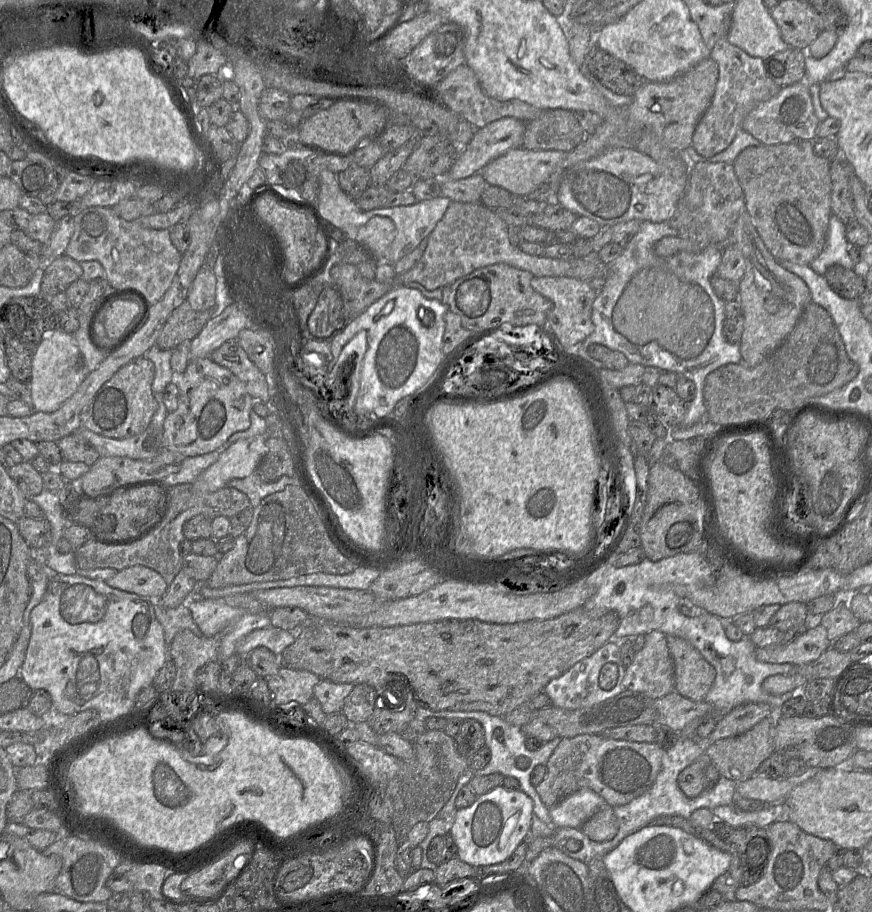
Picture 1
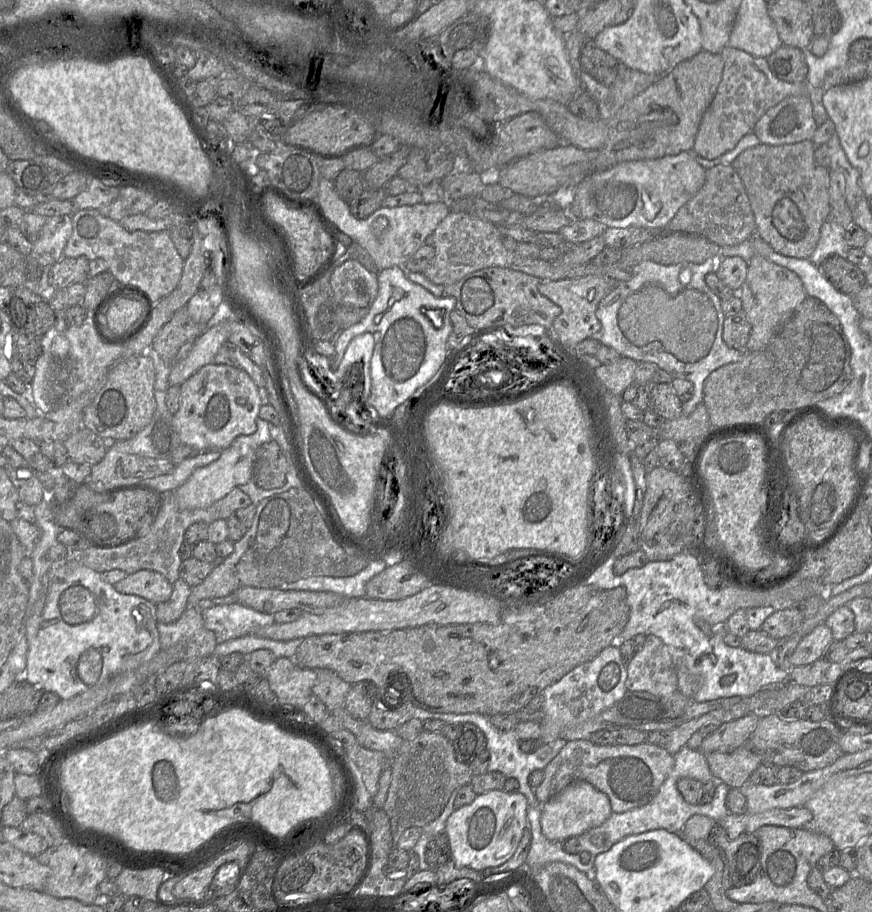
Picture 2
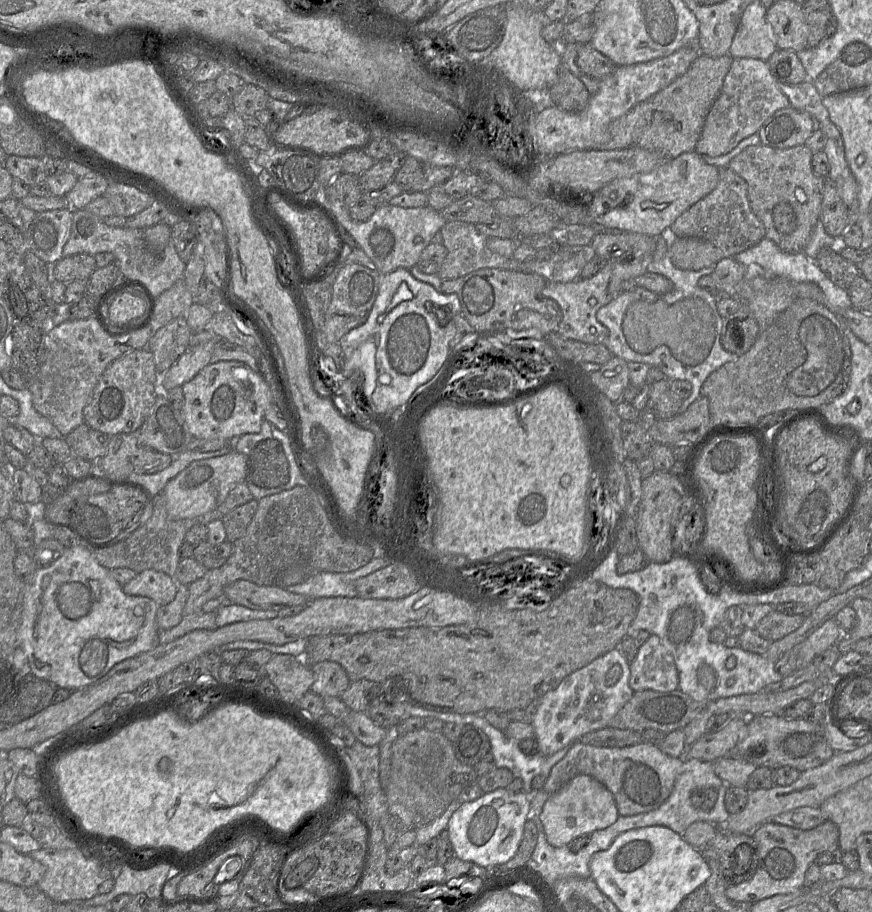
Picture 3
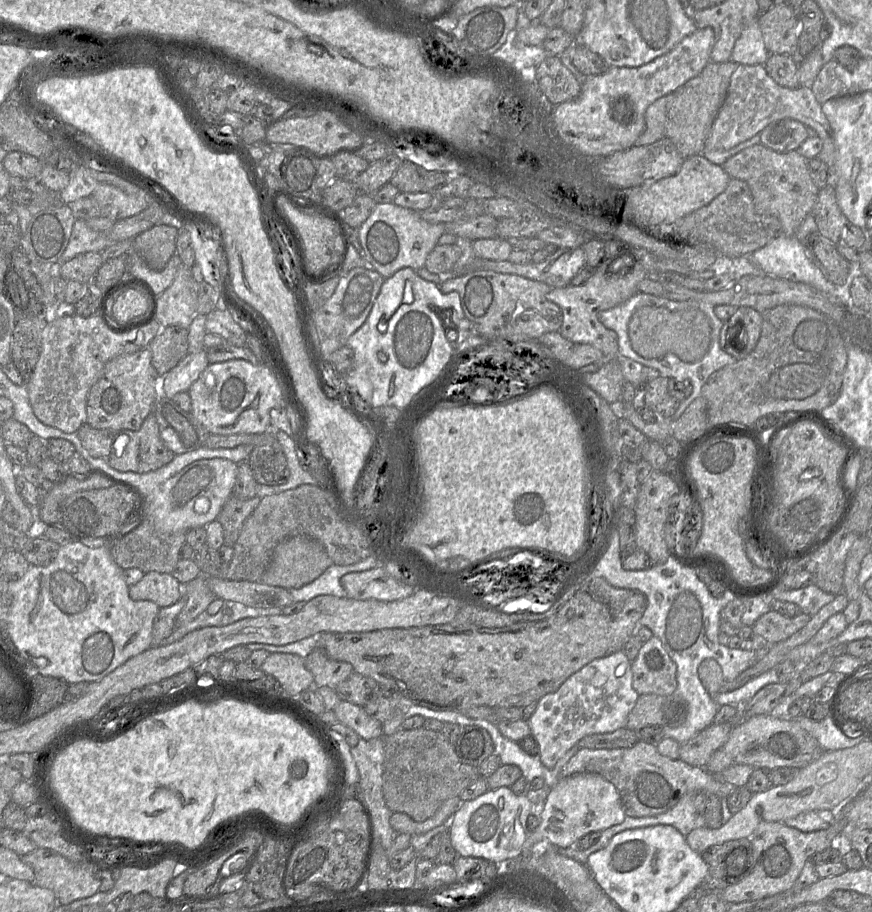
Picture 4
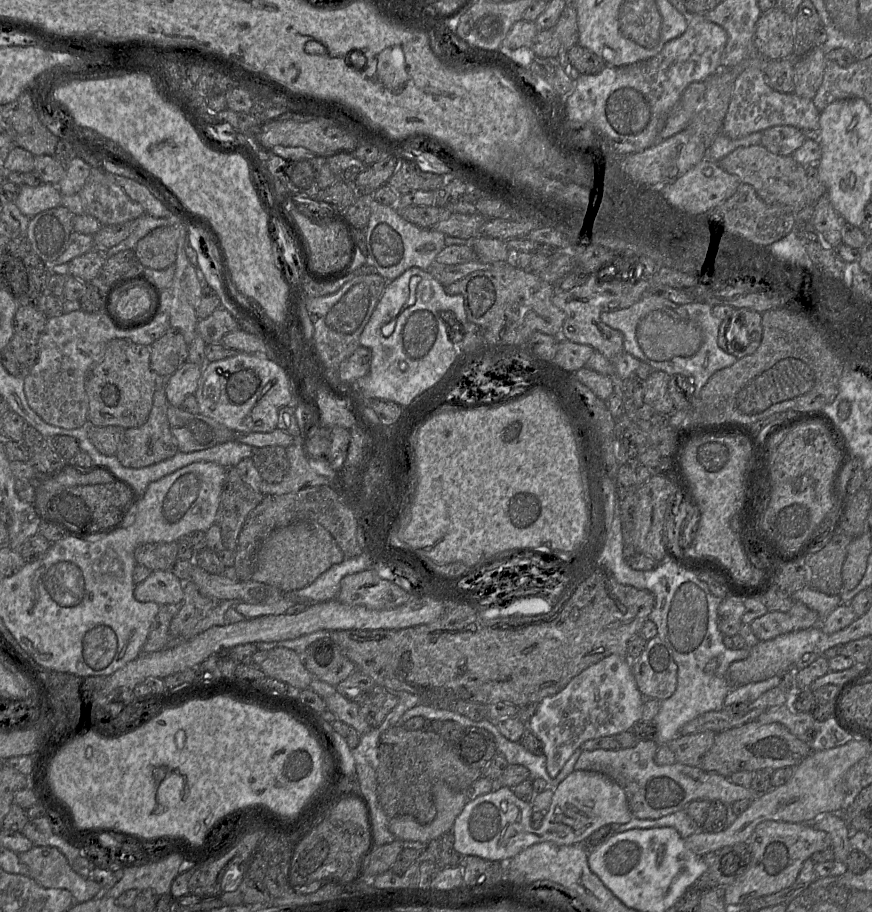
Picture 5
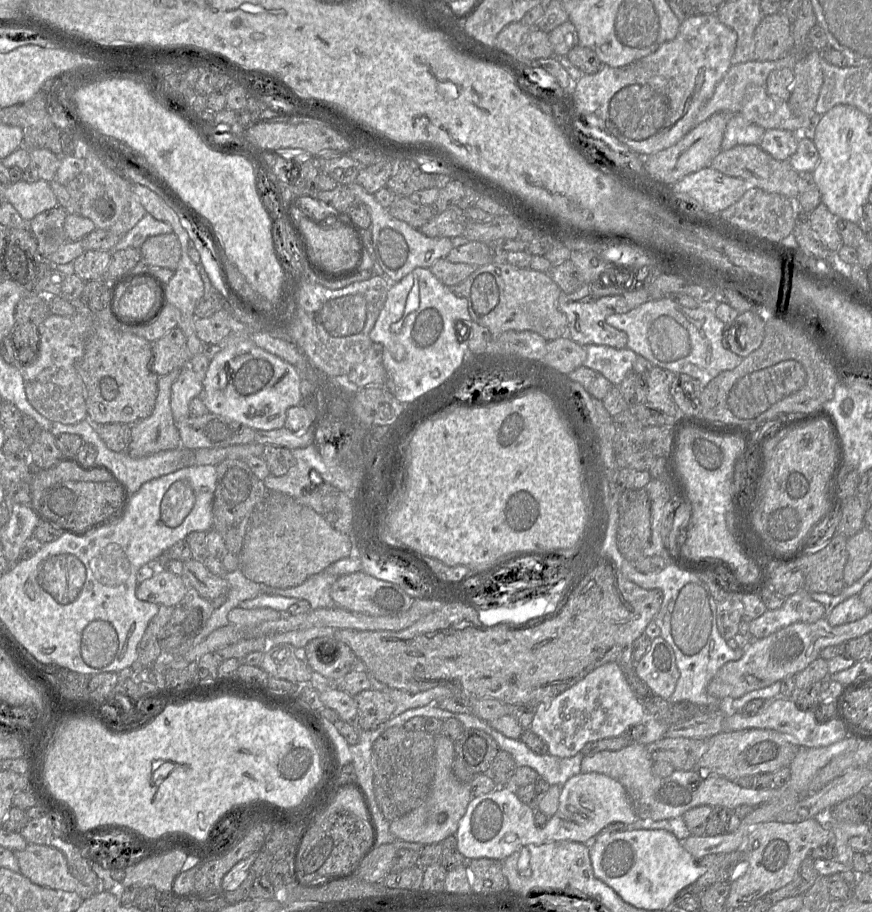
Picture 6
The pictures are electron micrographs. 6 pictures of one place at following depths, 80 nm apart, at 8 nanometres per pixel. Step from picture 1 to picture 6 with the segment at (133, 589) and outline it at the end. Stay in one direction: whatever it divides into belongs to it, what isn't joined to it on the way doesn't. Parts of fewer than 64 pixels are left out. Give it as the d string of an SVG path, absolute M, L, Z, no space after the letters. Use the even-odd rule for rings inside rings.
M157 569L151 578L137 585L135 594L145 602L174 607L183 599L188 587L182 576L166 569Z

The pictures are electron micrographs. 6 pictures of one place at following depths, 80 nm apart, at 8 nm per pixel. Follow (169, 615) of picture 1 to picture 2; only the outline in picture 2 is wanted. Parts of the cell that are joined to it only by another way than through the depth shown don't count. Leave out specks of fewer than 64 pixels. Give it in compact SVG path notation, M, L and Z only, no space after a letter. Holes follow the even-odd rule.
M188 605L178 620L173 623L158 622L161 649L175 645L185 646L186 658L205 658L215 654L215 635L205 628L197 605Z

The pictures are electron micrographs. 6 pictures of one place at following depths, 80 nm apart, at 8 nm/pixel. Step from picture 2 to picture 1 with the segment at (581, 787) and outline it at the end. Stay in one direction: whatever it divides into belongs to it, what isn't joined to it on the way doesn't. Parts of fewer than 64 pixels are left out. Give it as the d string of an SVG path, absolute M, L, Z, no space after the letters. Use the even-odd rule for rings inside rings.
M581 789L549 808L554 828L581 828L606 802L591 789Z

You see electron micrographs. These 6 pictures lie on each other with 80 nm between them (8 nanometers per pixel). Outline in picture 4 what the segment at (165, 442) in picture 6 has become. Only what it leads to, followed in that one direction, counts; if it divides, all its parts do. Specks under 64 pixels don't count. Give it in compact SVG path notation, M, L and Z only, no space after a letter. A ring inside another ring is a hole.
M152 412L145 418L139 430L114 433L107 461L120 472L147 473L165 466L174 456L162 441Z

